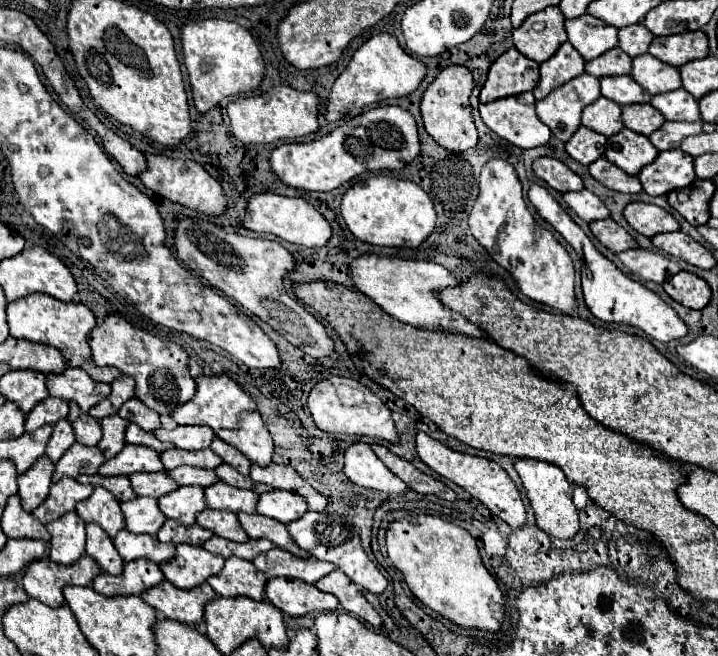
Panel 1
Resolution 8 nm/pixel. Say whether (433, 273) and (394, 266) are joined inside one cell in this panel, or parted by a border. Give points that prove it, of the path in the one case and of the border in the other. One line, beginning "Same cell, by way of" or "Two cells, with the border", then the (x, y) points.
Same cell, by way of (413, 269)

